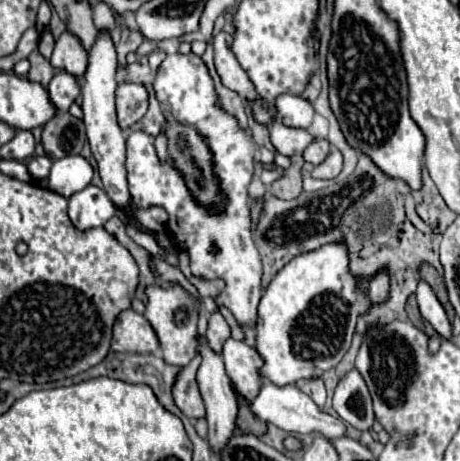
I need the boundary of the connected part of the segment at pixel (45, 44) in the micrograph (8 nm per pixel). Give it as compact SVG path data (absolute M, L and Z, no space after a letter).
M46 28L44 32L42 32L42 38L40 38L40 52L46 56L46 58L50 58L50 54L52 54L52 50L54 50L54 36L52 36L52 30L50 28Z

